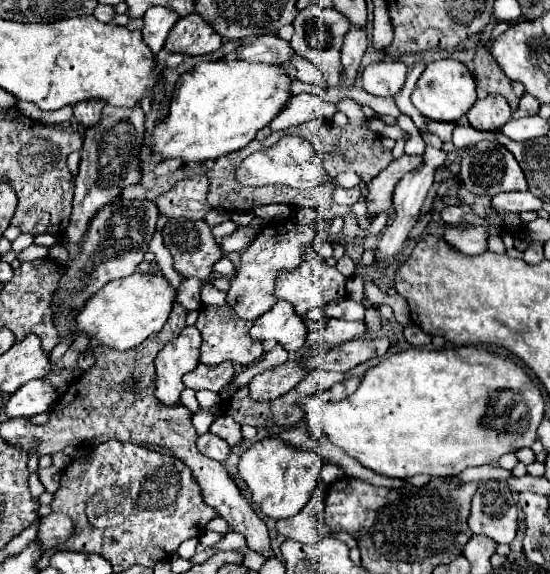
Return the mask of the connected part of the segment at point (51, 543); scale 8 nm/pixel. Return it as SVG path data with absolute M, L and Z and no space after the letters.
M52 513L42 519L38 541L44 545L44 549L54 549L56 545L68 541L72 533L74 533L74 521L70 525L70 517L66 517L64 513Z

